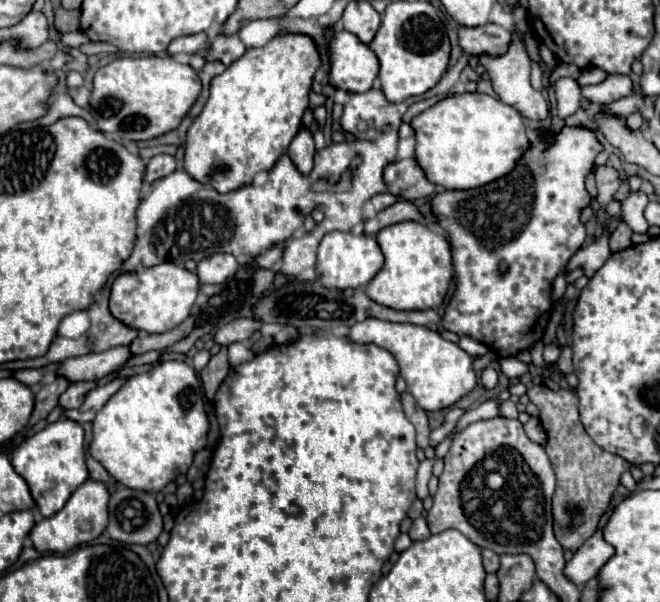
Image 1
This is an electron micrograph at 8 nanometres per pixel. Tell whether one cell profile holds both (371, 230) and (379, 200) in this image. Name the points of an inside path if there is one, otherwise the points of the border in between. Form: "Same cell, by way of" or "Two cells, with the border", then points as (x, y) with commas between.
Two cells, with the border (374, 212), (383, 210), (384, 208), (387, 208), (388, 206), (395, 204), (399, 199)

